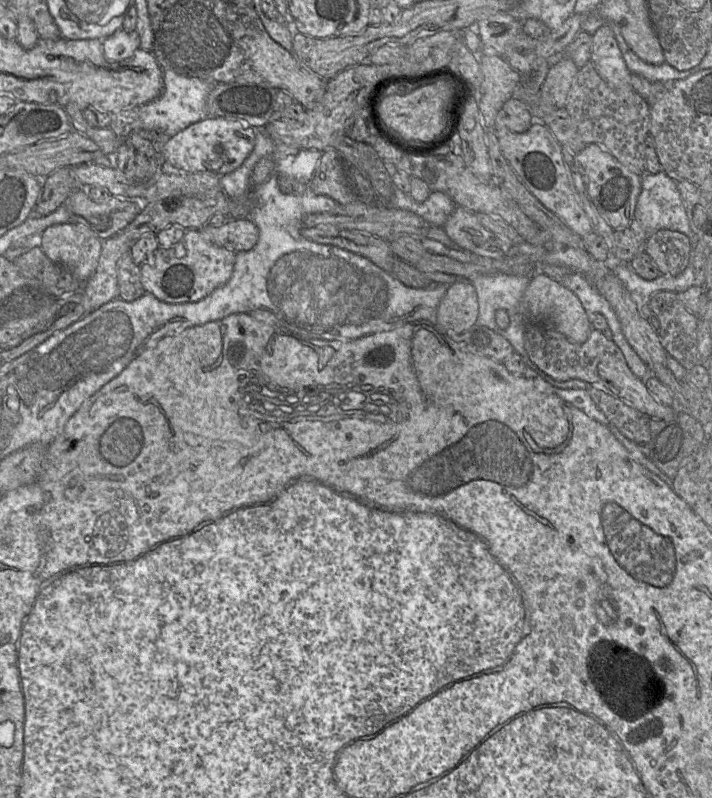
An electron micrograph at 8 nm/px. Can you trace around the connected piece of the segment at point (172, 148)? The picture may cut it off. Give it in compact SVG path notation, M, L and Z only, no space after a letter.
M206 118L168 138L161 149L165 161L187 173L224 176L239 168L252 152L257 130L236 120Z

